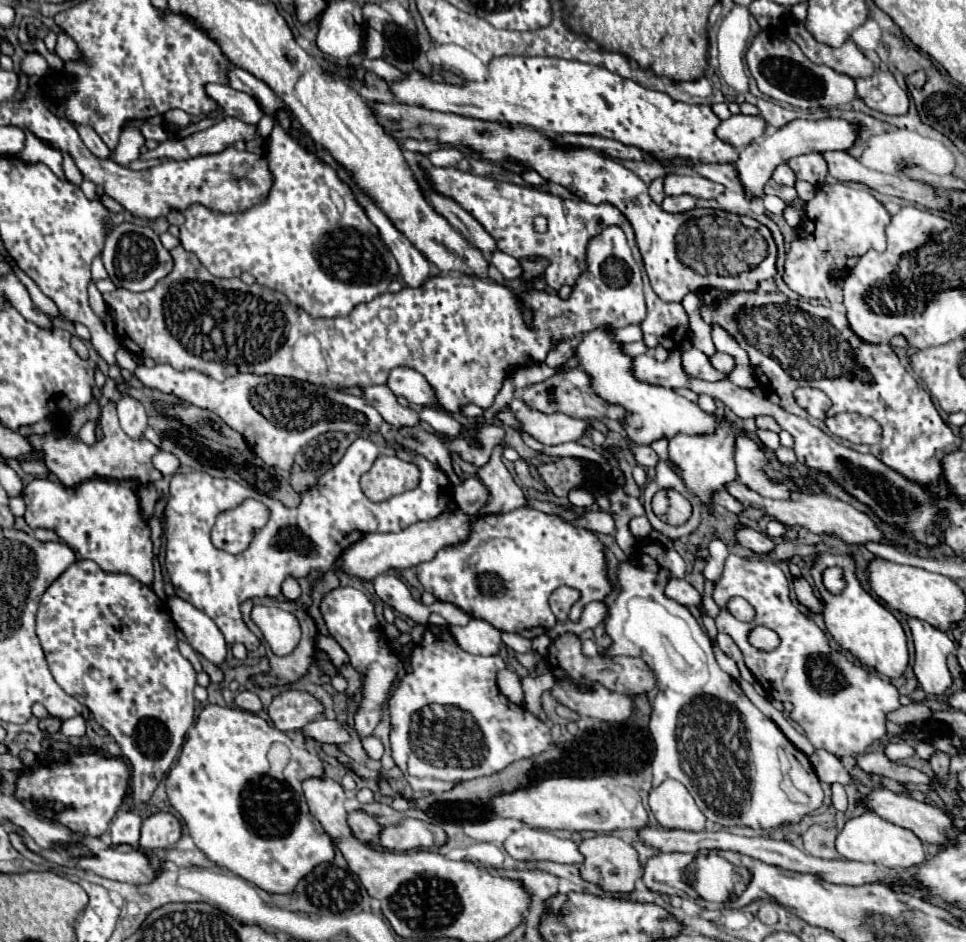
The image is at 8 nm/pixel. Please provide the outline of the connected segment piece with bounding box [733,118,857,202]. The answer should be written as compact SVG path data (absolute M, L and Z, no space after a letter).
M825 118L825 120L793 120L783 128L765 134L761 140L753 140L747 148L739 152L739 158L733 162L745 200L763 198L763 186L773 176L779 164L785 164L793 156L801 156L803 152L825 152L825 150L849 150L857 136L857 128L841 118Z

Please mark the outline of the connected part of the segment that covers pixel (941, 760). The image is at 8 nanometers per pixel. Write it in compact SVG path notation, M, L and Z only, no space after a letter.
M941 750L933 752L931 758L929 758L929 764L931 764L935 776L941 778L941 784L945 784L945 778L949 774L949 756L945 752L941 752Z

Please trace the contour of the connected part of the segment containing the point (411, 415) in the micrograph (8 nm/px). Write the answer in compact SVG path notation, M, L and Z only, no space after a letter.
M365 386L363 390L363 400L373 406L383 420L395 426L415 426L419 424L419 414L417 410L403 408L397 400L395 394L387 386Z

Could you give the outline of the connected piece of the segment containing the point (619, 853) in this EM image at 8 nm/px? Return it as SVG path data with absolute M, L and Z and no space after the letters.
M597 834L583 840L579 844L579 852L585 856L581 864L581 876L609 892L631 892L635 888L635 880L641 878L641 862L637 850L613 834Z

